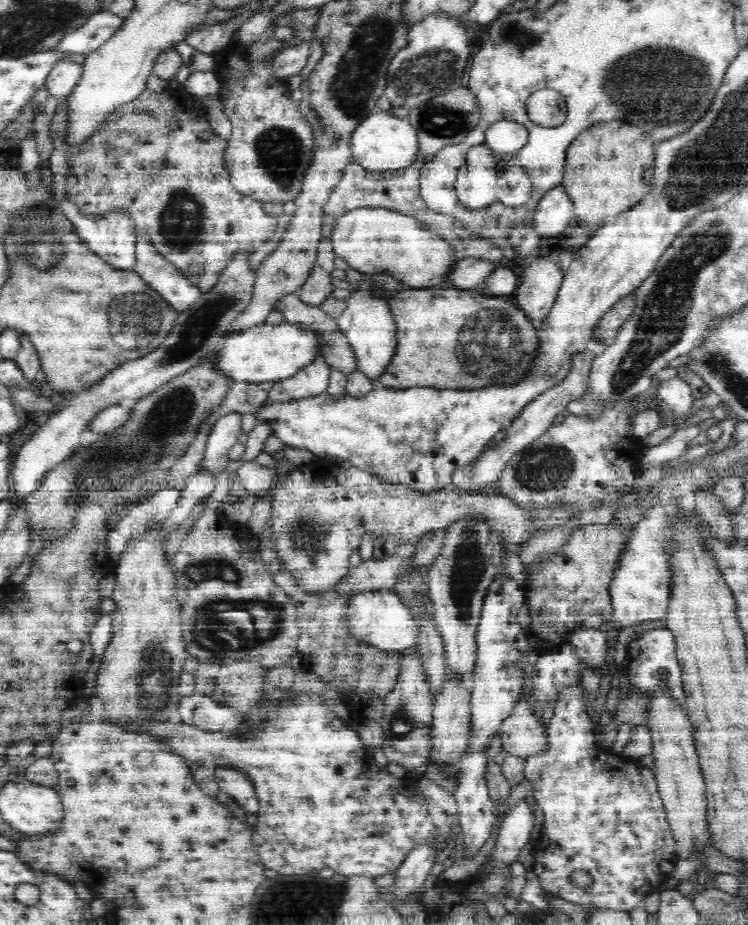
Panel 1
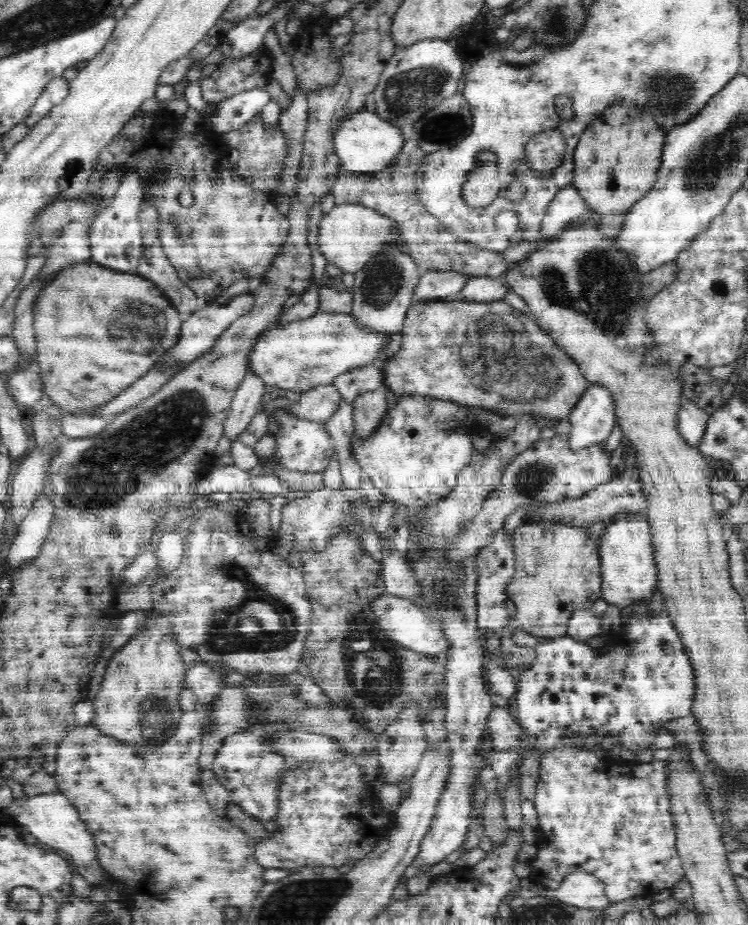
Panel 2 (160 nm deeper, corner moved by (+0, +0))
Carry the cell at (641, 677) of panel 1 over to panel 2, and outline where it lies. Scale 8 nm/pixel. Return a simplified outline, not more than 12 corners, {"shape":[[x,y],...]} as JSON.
{"shape":[[666,609],[599,653],[568,635],[516,673],[526,747],[576,731],[646,752],[691,714],[694,669]]}

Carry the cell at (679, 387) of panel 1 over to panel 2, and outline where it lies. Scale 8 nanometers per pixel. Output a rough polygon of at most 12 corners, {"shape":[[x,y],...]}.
{"shape":[[687,399],[679,402],[675,428],[695,447],[709,414]]}

